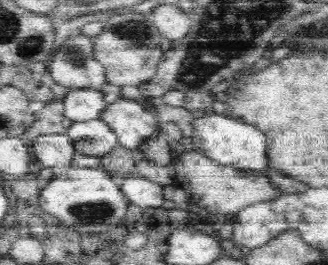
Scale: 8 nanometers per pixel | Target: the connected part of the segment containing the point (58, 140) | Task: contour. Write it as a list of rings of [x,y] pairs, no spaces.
[[[65,134],[39,135],[29,144],[32,157],[42,169],[67,168],[76,154],[72,141]]]

